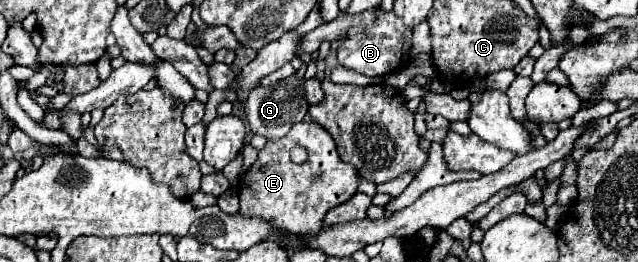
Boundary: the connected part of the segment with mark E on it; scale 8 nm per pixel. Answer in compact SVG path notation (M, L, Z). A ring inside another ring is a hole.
M303 120L293 124L287 136L279 140L269 140L267 146L258 153L255 164L245 174L239 188L239 214L249 218L259 216L271 226L287 232L315 236L323 226L325 212L349 200L357 192L357 180L357 170L339 158L329 132L325 132L319 124ZM297 144L307 148L309 154L307 162L303 164L293 164L289 158L289 150Z

